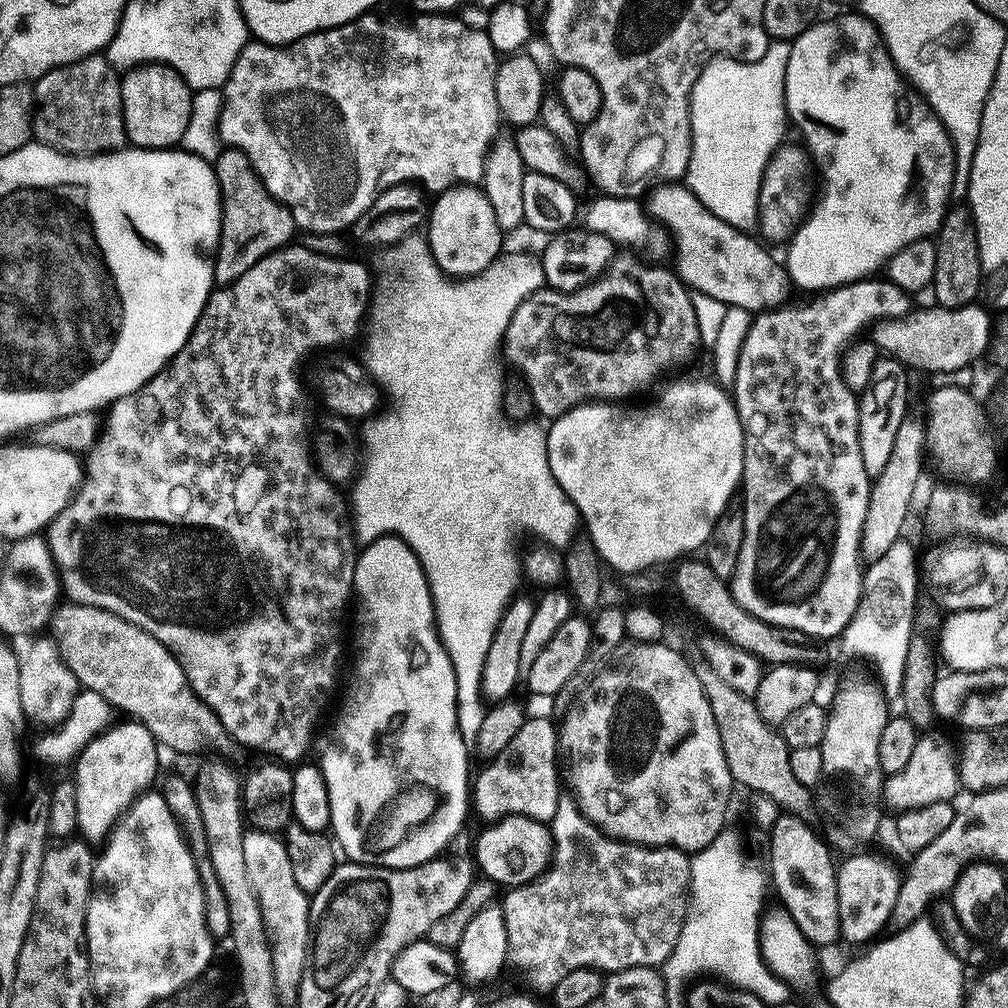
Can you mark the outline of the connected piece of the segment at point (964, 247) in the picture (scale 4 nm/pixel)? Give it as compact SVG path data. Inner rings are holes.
M949 207L945 211L944 221L940 223L940 230L934 243L936 246L936 273L930 285L930 292L936 295L935 303L941 308L969 307L975 301L972 299L982 292L980 247L971 207Z

